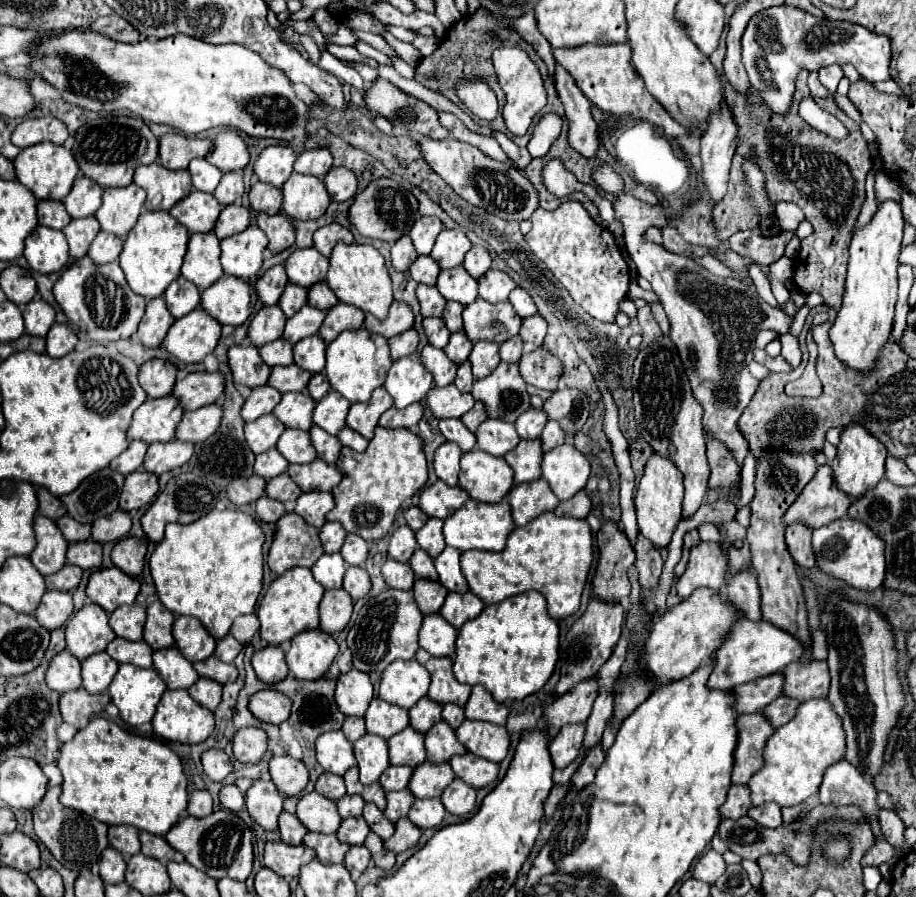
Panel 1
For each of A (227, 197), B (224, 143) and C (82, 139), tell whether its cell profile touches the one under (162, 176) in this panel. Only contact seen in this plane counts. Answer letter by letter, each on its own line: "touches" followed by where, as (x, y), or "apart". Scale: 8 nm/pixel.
A: apart
B: apart
C: touches (134, 173)

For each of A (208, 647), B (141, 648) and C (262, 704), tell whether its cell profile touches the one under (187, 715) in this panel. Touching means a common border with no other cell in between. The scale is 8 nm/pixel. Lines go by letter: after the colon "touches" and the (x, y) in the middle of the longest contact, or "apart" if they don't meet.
A: apart
B: apart
C: apart

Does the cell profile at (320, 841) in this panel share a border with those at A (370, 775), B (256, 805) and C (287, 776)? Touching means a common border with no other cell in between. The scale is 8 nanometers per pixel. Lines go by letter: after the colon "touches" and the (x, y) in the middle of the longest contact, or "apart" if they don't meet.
A: apart
B: apart
C: apart

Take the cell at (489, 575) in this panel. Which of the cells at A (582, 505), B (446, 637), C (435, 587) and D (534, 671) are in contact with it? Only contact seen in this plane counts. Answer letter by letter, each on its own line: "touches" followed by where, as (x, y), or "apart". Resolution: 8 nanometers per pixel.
A: touches (567, 515)
B: apart
C: apart
D: touches (525, 592)

